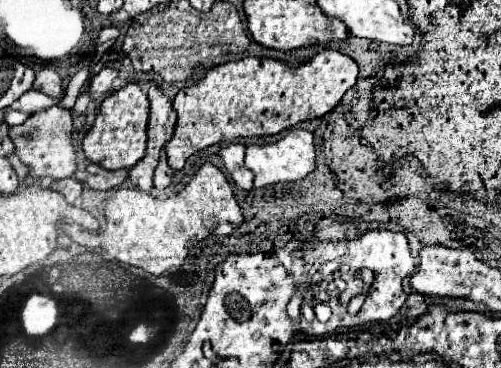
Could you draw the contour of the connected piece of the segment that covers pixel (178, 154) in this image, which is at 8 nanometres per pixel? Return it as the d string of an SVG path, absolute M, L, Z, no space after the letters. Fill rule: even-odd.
M330 48L300 66L254 56L220 64L208 70L202 80L176 94L174 110L178 122L166 146L168 164L174 170L182 170L192 154L212 144L232 142L236 138L274 136L304 120L322 118L338 106L346 90L356 84L356 78L358 64Z

